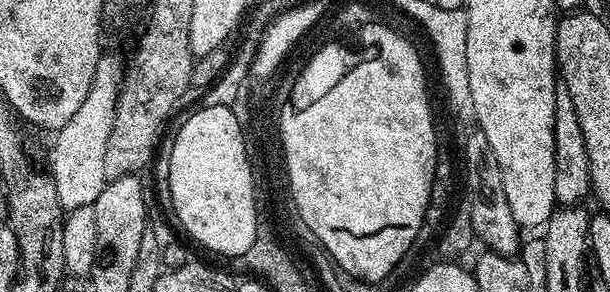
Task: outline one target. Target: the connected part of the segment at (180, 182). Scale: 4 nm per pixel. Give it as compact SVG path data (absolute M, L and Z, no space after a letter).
M206 106L198 110L173 134L171 157L171 197L170 209L178 216L182 229L198 245L219 253L222 257L245 258L256 237L258 216L257 201L254 198L253 173L250 170L245 149L244 135L241 133L238 114L231 106Z

